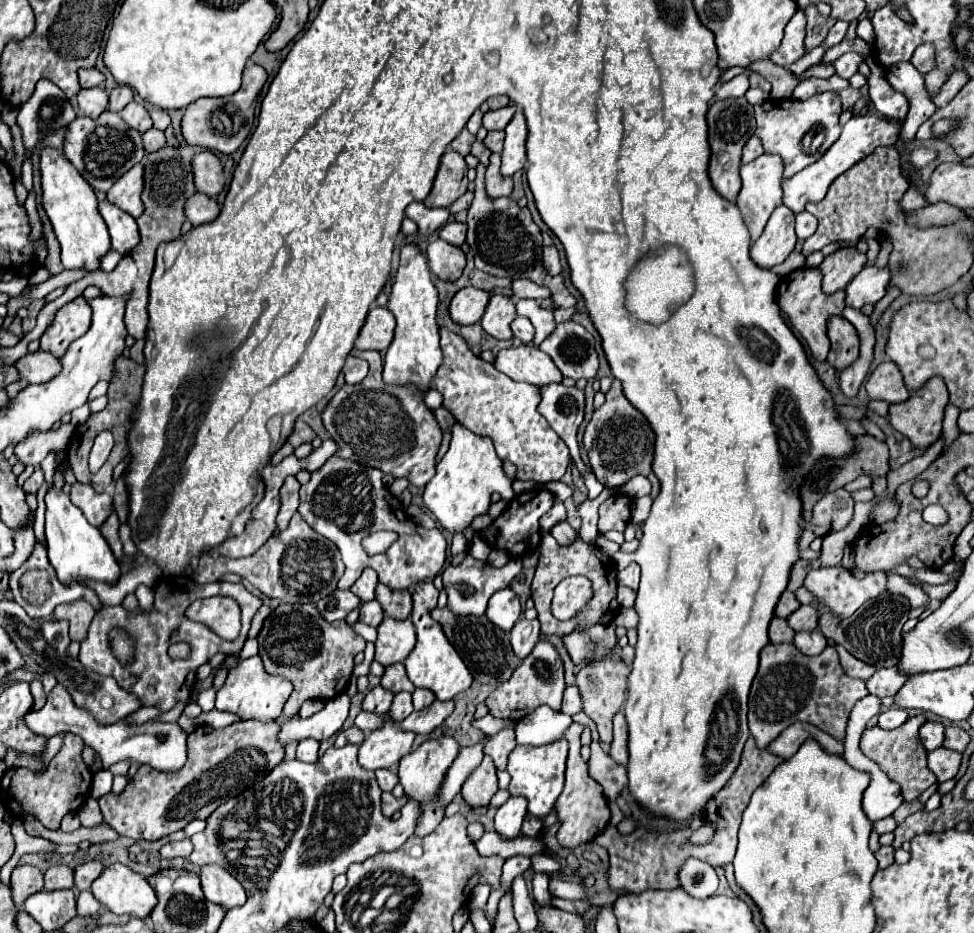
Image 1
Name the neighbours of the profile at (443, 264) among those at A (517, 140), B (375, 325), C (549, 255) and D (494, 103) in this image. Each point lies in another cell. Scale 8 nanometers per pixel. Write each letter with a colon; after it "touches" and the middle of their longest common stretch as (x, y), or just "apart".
A: apart
B: apart
C: apart
D: apart

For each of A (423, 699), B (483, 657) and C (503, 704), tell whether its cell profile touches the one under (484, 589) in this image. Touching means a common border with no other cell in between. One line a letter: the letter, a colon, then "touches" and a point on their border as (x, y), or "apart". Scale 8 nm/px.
A: apart
B: touches (463, 615)
C: apart

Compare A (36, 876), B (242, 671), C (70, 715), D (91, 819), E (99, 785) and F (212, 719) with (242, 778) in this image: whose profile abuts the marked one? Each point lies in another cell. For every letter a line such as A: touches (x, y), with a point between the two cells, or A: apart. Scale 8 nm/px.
A: apart
B: touches (257, 719)
C: touches (170, 770)
D: touches (101, 812)
E: touches (104, 796)
F: touches (218, 727)

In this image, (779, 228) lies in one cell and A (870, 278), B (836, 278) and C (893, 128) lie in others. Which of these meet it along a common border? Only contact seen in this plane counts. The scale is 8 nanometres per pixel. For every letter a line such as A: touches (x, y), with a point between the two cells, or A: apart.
A: apart
B: apart
C: touches (789, 209)

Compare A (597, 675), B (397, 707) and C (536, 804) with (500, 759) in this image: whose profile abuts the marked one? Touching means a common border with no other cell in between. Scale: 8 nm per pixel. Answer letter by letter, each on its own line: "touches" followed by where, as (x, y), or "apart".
A: apart
B: apart
C: touches (508, 755)

